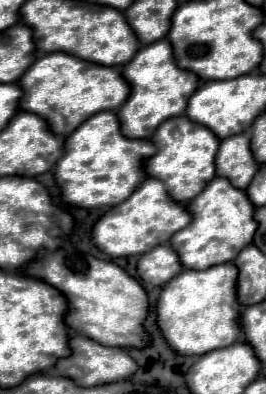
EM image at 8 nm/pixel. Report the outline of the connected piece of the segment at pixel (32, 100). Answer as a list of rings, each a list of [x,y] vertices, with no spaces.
[[[53,52],[37,58],[29,70],[17,80],[23,90],[19,110],[33,112],[47,122],[53,134],[71,134],[85,118],[101,110],[117,110],[129,96],[129,84],[121,78],[117,68],[105,68],[85,62],[65,52]]]

